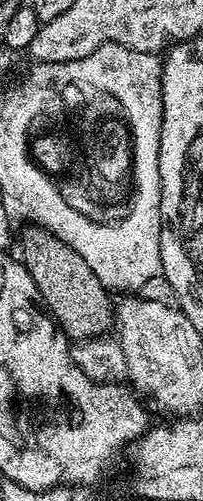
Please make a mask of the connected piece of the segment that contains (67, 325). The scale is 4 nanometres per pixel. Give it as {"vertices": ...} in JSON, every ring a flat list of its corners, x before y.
{"vertices":[[37,226,23,227,22,265,32,274,32,282,36,282,38,299,42,301,47,312,54,318,55,325,71,341,87,340,93,336,105,336,114,324,114,308,108,295,106,285,92,274,92,266,68,246,68,242,60,242,56,234]]}

